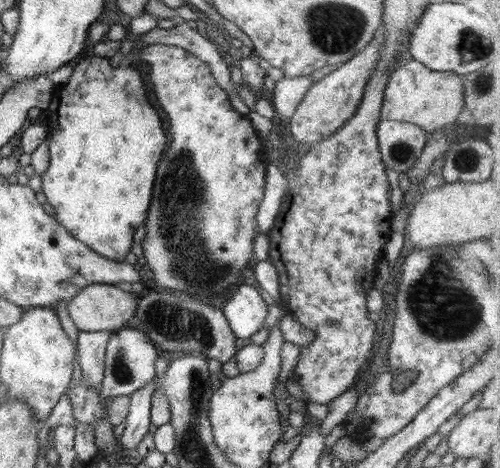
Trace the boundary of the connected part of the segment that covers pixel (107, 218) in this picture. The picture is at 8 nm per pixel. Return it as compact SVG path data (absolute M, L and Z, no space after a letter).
M82 55L68 82L57 91L59 95L56 111L46 120L46 124L49 126L49 165L48 170L41 176L42 190L46 195L47 202L53 207L56 221L70 235L85 243L102 257L116 260L118 263L124 262L126 255L130 253L132 243L134 243L133 237L136 227L142 225L144 219L146 219L146 211L148 211L148 205L150 205L150 199L152 199L152 185L154 185L154 179L156 179L156 167L158 167L158 161L162 159L162 151L164 151L164 145L166 145L166 137L164 137L164 131L162 131L160 117L152 109L152 105L148 103L140 72L134 67L125 65L124 62L118 67L113 67L108 58Z

